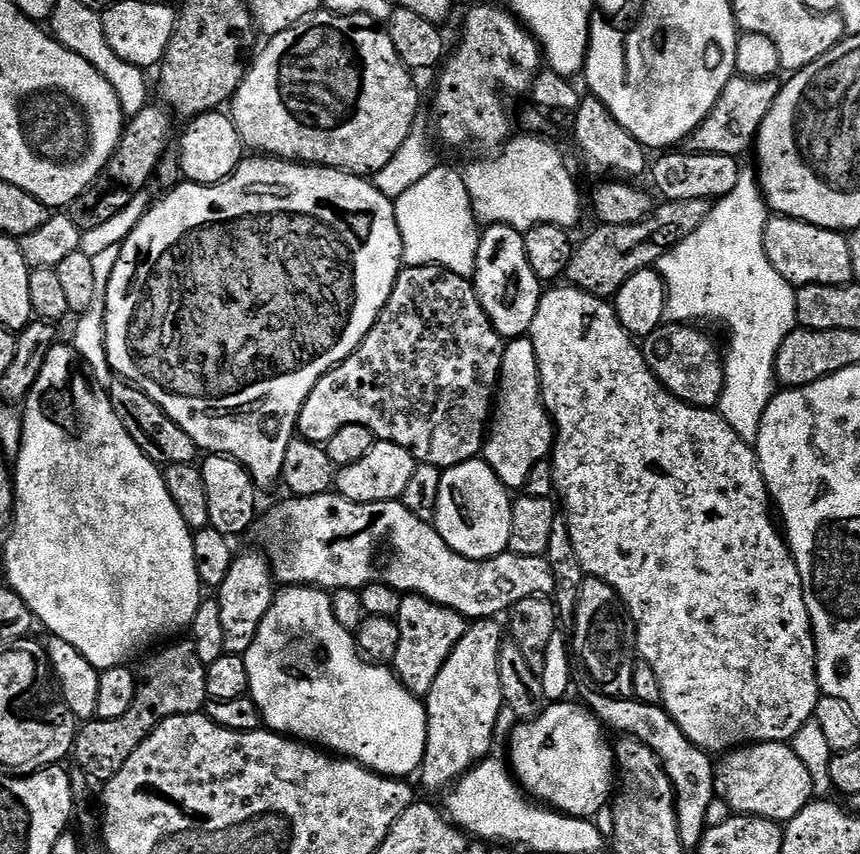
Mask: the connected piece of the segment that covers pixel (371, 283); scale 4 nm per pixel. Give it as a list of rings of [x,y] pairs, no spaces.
[[[252,158],[256,160],[241,159],[236,165],[235,172],[231,176],[221,179],[219,184],[193,184],[191,182],[181,182],[175,188],[165,191],[164,197],[157,202],[153,208],[149,207],[145,211],[144,217],[140,219],[138,224],[134,226],[132,232],[126,237],[123,244],[120,245],[115,253],[116,265],[112,268],[112,273],[108,276],[108,289],[103,289],[102,300],[104,296],[104,308],[102,307],[102,343],[106,354],[106,364],[116,371],[115,375],[119,379],[134,384],[150,397],[154,402],[158,402],[158,406],[162,406],[162,410],[172,419],[179,428],[186,430],[186,434],[190,434],[190,438],[194,438],[197,449],[203,450],[208,454],[223,454],[233,456],[234,459],[243,466],[252,476],[252,481],[256,483],[257,489],[264,490],[272,483],[277,483],[282,474],[282,462],[286,458],[286,446],[290,446],[290,442],[297,435],[296,419],[300,417],[302,406],[306,402],[308,395],[314,390],[321,378],[335,368],[337,364],[341,364],[354,349],[360,345],[366,338],[366,334],[374,326],[374,322],[380,317],[380,311],[386,306],[386,302],[390,298],[390,294],[394,290],[394,282],[398,278],[398,274],[402,271],[402,261],[404,251],[402,250],[402,240],[400,231],[398,230],[398,222],[396,221],[396,205],[384,192],[372,186],[371,179],[362,176],[352,176],[348,172],[339,172],[333,168],[318,168],[310,164],[302,164],[290,160],[281,160],[279,158]]]

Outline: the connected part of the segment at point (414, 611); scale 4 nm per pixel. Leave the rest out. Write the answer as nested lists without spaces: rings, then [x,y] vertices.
[[[411,594],[401,595],[398,614],[394,619],[398,626],[398,654],[394,661],[395,674],[404,684],[404,687],[410,689],[413,696],[427,697],[428,691],[432,688],[434,678],[438,678],[446,658],[450,658],[454,646],[458,646],[462,634],[468,629],[469,621],[462,614],[458,614],[430,598]]]

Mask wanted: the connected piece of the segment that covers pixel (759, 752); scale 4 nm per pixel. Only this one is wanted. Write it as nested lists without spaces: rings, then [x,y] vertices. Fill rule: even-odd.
[[[761,742],[741,746],[715,765],[716,794],[729,804],[731,811],[745,816],[787,822],[813,799],[810,772],[788,742]]]

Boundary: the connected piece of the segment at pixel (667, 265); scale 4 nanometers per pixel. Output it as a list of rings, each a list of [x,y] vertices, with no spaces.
[[[741,167],[738,174],[738,182],[734,185],[734,190],[730,190],[730,194],[719,197],[713,203],[712,208],[708,212],[708,217],[698,226],[698,230],[694,230],[694,234],[690,234],[686,238],[682,238],[682,242],[675,244],[670,249],[658,265],[660,277],[664,280],[664,286],[668,293],[666,294],[666,306],[664,307],[665,321],[674,324],[692,324],[700,322],[696,320],[709,320],[712,324],[721,324],[728,331],[728,353],[725,351],[722,356],[724,365],[724,389],[720,395],[720,403],[718,411],[724,417],[726,423],[731,426],[736,433],[741,436],[747,444],[755,445],[758,438],[758,430],[762,426],[762,418],[766,414],[766,406],[770,406],[772,397],[778,388],[776,378],[776,355],[782,346],[782,342],[786,342],[786,338],[791,332],[796,331],[798,325],[796,323],[796,288],[786,278],[782,278],[782,274],[778,274],[778,270],[774,270],[774,266],[770,262],[770,258],[766,258],[766,246],[764,245],[764,231],[770,219],[770,209],[764,199],[764,194],[760,190],[760,181],[758,172],[755,167]]]

